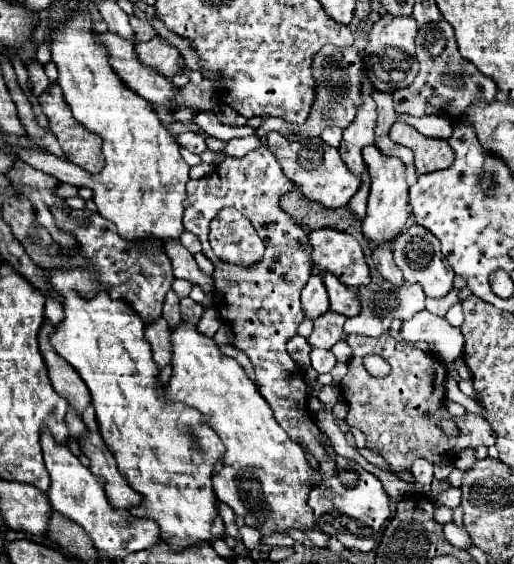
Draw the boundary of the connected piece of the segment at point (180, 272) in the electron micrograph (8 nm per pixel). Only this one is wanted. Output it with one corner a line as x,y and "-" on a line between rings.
167,242
165,254
171,258
173,276
175,276
175,278
181,278
181,280
187,280
187,282
191,282
191,284
197,284
197,286
201,286
207,294
213,292
213,278
211,278
211,276
205,276
205,274
199,270
199,266
195,264
193,256
183,248
181,242

